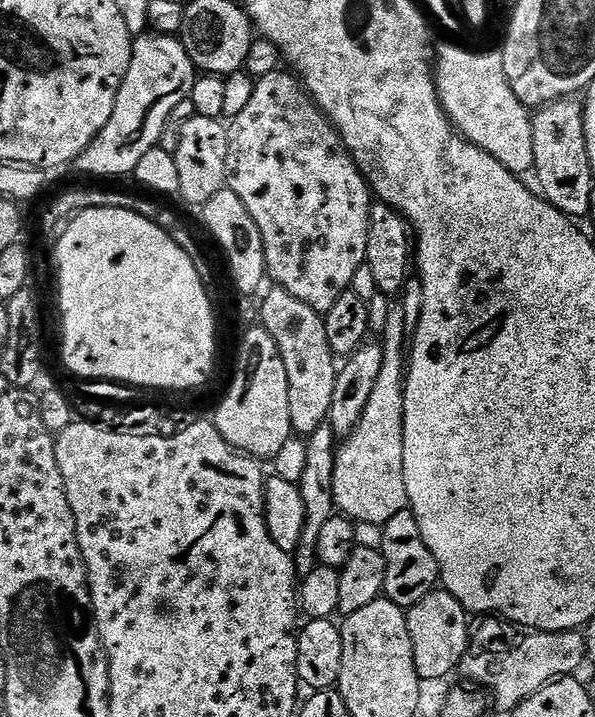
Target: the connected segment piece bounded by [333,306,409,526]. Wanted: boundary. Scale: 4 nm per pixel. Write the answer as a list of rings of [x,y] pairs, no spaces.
[[[400,306],[393,307],[386,330],[382,334],[384,357],[382,370],[374,382],[374,394],[366,402],[362,422],[339,445],[334,466],[333,498],[335,507],[353,522],[383,526],[394,514],[409,511],[404,477],[404,382],[406,379],[406,341],[409,335],[404,325],[404,312]]]

